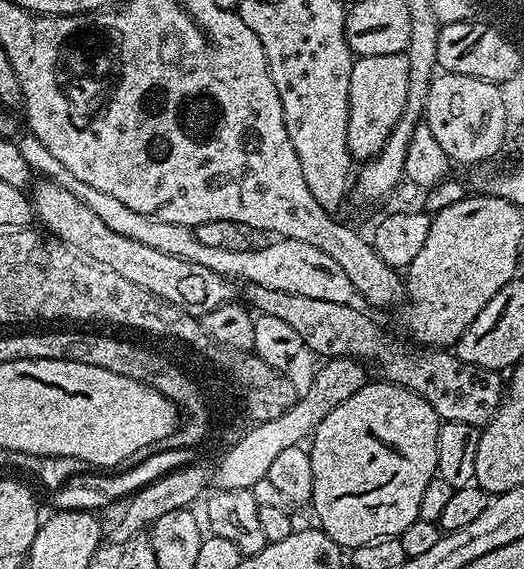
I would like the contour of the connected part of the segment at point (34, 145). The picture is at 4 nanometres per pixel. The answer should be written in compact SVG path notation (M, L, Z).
M25 132L17 138L18 148L23 154L24 161L28 162L33 172L38 172L49 182L68 189L73 196L79 197L110 229L120 233L121 236L140 241L161 252L181 259L196 261L208 269L218 272L226 278L261 286L268 289L279 290L284 293L295 293L296 296L315 298L322 301L335 301L335 303L350 303L355 298L356 292L347 273L337 264L334 257L321 252L314 245L305 244L304 241L295 239L277 238L267 242L260 250L244 250L243 252L229 252L228 249L210 248L201 245L191 228L168 222L165 218L136 213L134 209L123 205L111 194L103 193L92 185L79 181L52 153L45 148L44 143L34 134Z

